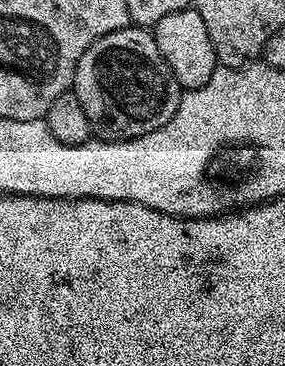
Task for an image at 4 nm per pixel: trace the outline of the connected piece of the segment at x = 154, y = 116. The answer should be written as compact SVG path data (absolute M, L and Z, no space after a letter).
M127 27L104 35L84 51L76 67L72 96L103 138L129 139L164 127L176 115L180 86L164 63L153 32L146 27Z

